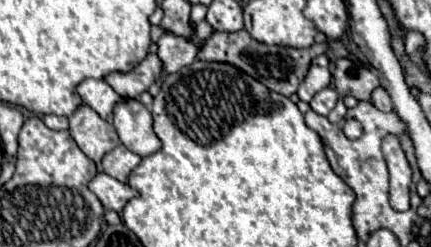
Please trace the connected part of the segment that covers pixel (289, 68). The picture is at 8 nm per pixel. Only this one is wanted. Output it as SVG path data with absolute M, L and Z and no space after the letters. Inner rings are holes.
M247 30L239 32L213 32L199 50L201 60L211 60L211 62L229 62L235 64L239 70L247 72L249 76L255 76L261 84L271 88L273 92L279 92L283 96L291 96L297 92L299 78L303 80L309 64L315 56L323 54L327 50L327 44L313 44L311 48L285 48L285 46L267 46L263 42L257 42L255 38L249 36Z

